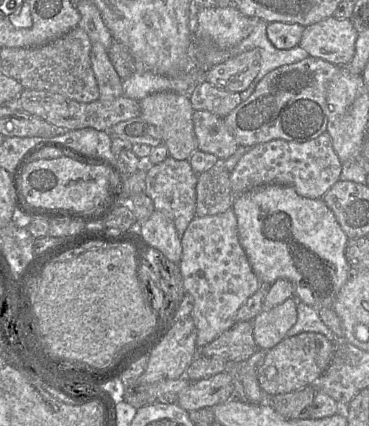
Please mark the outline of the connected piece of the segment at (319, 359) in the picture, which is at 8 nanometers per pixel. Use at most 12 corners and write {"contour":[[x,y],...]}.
{"contour":[[323,334],[287,336],[257,369],[268,396],[314,386],[334,343]]}

